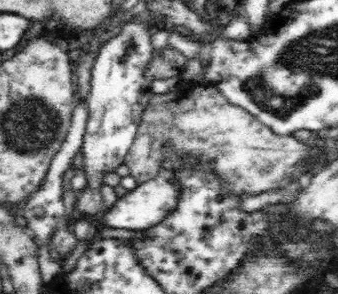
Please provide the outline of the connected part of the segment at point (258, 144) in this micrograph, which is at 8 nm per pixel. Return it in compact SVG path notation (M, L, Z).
M202 83L167 94L151 95L141 126L124 160L138 185L152 180L163 168L163 146L173 146L181 157L189 156L205 164L219 181L219 191L224 198L229 194L255 196L279 188L295 189L293 182L303 178L305 172L311 172L315 156L321 154L321 148L312 142L273 132L247 110L229 105L216 88Z

